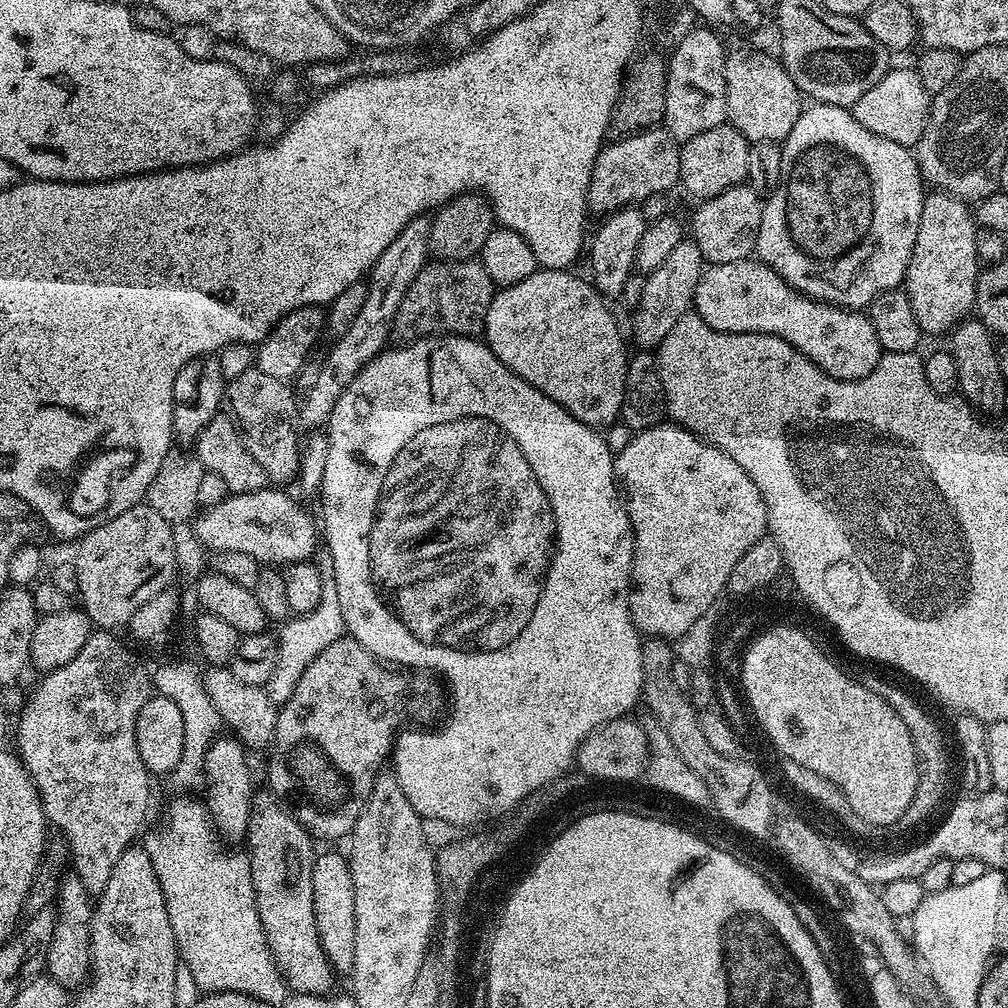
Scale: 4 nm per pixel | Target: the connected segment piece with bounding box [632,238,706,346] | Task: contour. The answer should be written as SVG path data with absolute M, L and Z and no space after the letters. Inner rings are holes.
M685 238L670 250L670 255L662 261L658 270L643 277L644 289L640 292L640 301L636 304L636 313L632 316L632 340L636 344L659 346L674 330L674 322L682 318L693 307L692 299L700 276L704 273L706 261L702 250L698 250L695 240Z

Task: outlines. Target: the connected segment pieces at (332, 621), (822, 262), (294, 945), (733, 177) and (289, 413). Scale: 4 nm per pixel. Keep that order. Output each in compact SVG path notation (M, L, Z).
M327 550L321 551L319 556L318 567L322 574L322 598L318 609L320 632L279 633L277 665L274 666L273 676L269 678L266 685L270 702L277 706L286 703L290 694L294 694L294 686L298 686L298 678L302 678L302 674L306 674L306 666L310 666L310 662L314 662L314 658L318 658L318 654L322 654L322 650L326 650L326 646L345 639L346 636L342 618L342 602L338 602L338 578L334 578L334 558Z
M816 102L805 107L782 142L780 179L779 186L763 201L755 251L791 288L814 300L864 310L879 292L903 285L926 195L920 165L909 149L870 134L847 107Z
M257 791L252 797L252 816L248 819L248 831L246 833L246 855L252 885L256 895L256 909L260 915L260 921L264 927L264 937L268 943L268 949L292 992L314 992L324 994L329 991L334 977L334 969L329 962L322 942L318 936L316 915L314 914L314 862L317 849L312 849L313 837L307 828L303 828L292 817L291 811L271 791Z
M727 122L714 126L714 130L702 130L702 134L694 134L694 138L680 144L679 187L684 187L696 202L703 202L745 183L748 178L746 166L750 155L749 143L737 128Z
M254 367L246 370L239 378L227 381L226 384L226 412L236 423L236 428L240 431L242 442L258 462L268 471L269 481L275 480L293 480L297 479L300 471L300 462L302 459L302 443L296 437L296 424L294 413L298 408L298 396L288 389L289 385L278 378L270 378L270 374L262 374L260 368Z

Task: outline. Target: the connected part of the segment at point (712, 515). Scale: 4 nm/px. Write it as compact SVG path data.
M659 422L644 431L637 431L631 437L629 444L624 450L614 456L614 471L622 489L623 499L626 501L628 509L628 520L632 524L632 574L630 577L630 587L628 589L628 609L630 618L634 622L637 632L648 638L659 638L669 642L675 641L677 637L685 634L698 618L708 609L717 603L716 599L727 589L730 570L734 570L734 565L754 542L758 542L767 529L768 515L766 506L762 502L762 494L754 482L750 482L750 474L730 458L730 454L722 454L713 444L706 444L699 436L686 431L675 422Z

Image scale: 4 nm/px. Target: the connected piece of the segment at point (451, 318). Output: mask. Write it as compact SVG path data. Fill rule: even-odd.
M437 259L425 264L410 290L406 290L406 298L402 298L402 306L396 311L395 331L398 336L400 332L404 342L430 336L483 337L493 295L492 279L479 259Z

